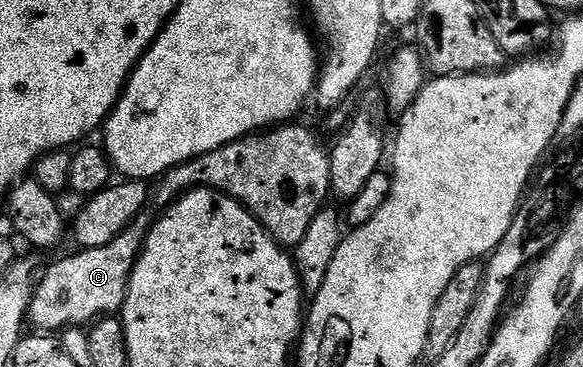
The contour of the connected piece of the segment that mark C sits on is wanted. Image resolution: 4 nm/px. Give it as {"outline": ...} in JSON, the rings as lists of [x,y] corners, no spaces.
{"outline":[[[283,124],[278,128],[268,129],[262,136],[239,138],[228,146],[205,152],[191,162],[183,162],[172,170],[166,170],[148,193],[147,204],[142,212],[112,242],[92,250],[80,249],[79,254],[71,254],[68,258],[53,263],[44,274],[42,271],[35,295],[31,297],[30,325],[35,325],[34,329],[39,332],[62,332],[68,328],[87,328],[100,318],[118,315],[125,304],[131,273],[149,236],[151,225],[188,190],[206,188],[227,194],[241,203],[269,231],[274,242],[284,248],[301,244],[305,232],[309,232],[309,224],[313,224],[313,216],[324,209],[326,202],[323,201],[331,194],[331,156],[328,147],[319,143],[319,138],[313,131],[295,125]]]}

